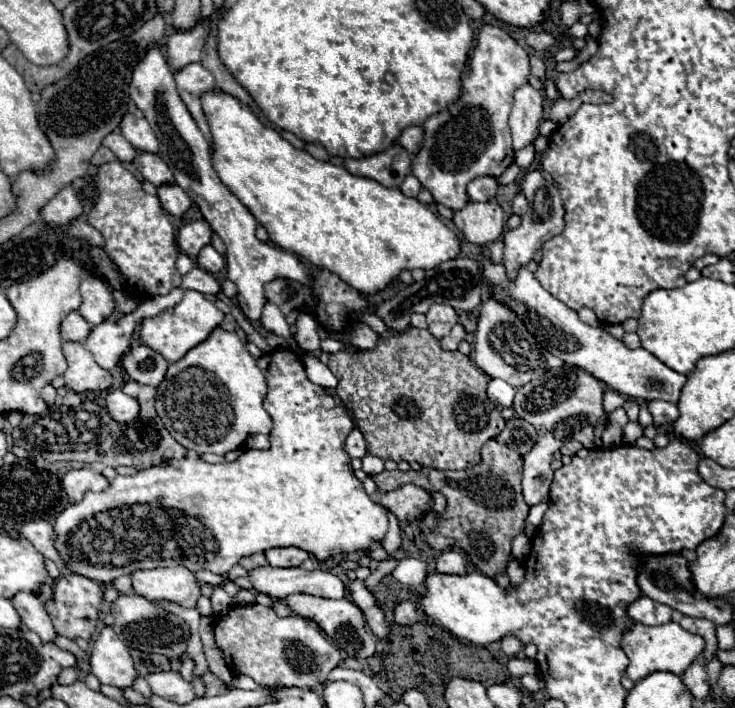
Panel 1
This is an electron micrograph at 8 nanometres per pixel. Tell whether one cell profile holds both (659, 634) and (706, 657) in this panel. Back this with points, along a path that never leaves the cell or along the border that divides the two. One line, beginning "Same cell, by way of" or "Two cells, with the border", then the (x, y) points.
Two cells, with the border (679, 623), (682, 629), (692, 633), (692, 635), (699, 635), (705, 641), (704, 650), (700, 653), (698, 659)

